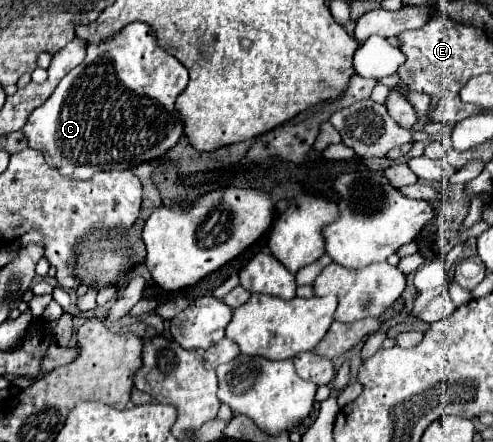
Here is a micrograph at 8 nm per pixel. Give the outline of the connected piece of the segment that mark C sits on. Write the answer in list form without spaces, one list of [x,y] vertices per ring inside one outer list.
[[[130,23],[120,33],[90,43],[86,59],[74,67],[48,97],[44,105],[32,111],[24,125],[28,147],[44,153],[48,165],[56,167],[62,177],[90,179],[98,171],[124,171],[168,153],[184,135],[184,121],[176,109],[176,97],[188,85],[188,69],[158,45],[150,25]]]

